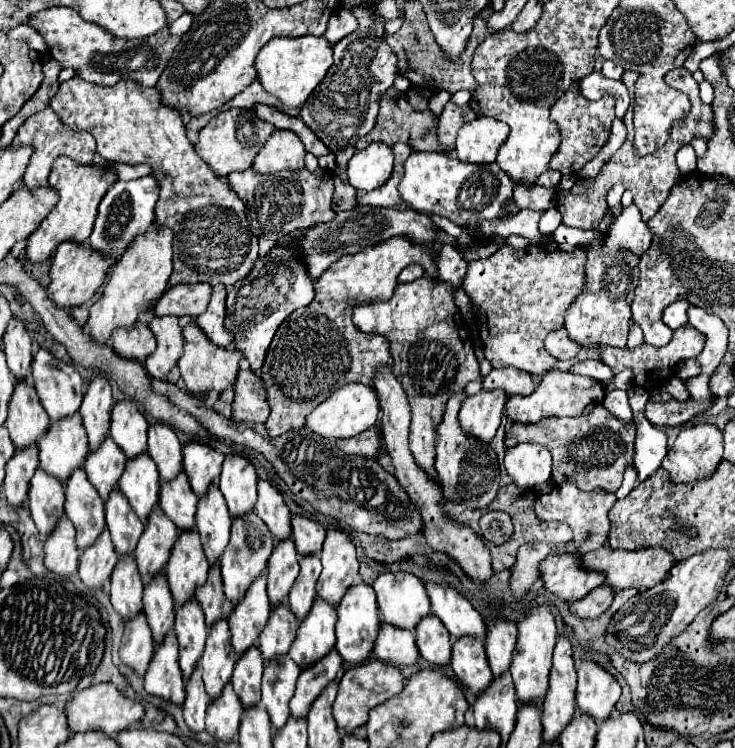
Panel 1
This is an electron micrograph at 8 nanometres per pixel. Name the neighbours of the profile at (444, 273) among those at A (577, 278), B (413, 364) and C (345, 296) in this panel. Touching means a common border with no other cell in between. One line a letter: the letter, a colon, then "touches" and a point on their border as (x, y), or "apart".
A: touches (464, 274)
B: touches (447, 282)
C: touches (435, 264)

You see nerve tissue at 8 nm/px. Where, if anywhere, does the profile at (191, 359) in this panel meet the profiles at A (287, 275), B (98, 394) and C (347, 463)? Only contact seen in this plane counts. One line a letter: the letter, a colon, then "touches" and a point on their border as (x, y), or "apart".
A: touches (238, 350)
B: apart
C: touches (194, 395)

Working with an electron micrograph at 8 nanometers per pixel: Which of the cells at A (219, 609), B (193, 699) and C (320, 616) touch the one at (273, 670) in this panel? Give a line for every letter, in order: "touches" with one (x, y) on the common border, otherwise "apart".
A: apart
B: apart
C: touches (294, 662)

